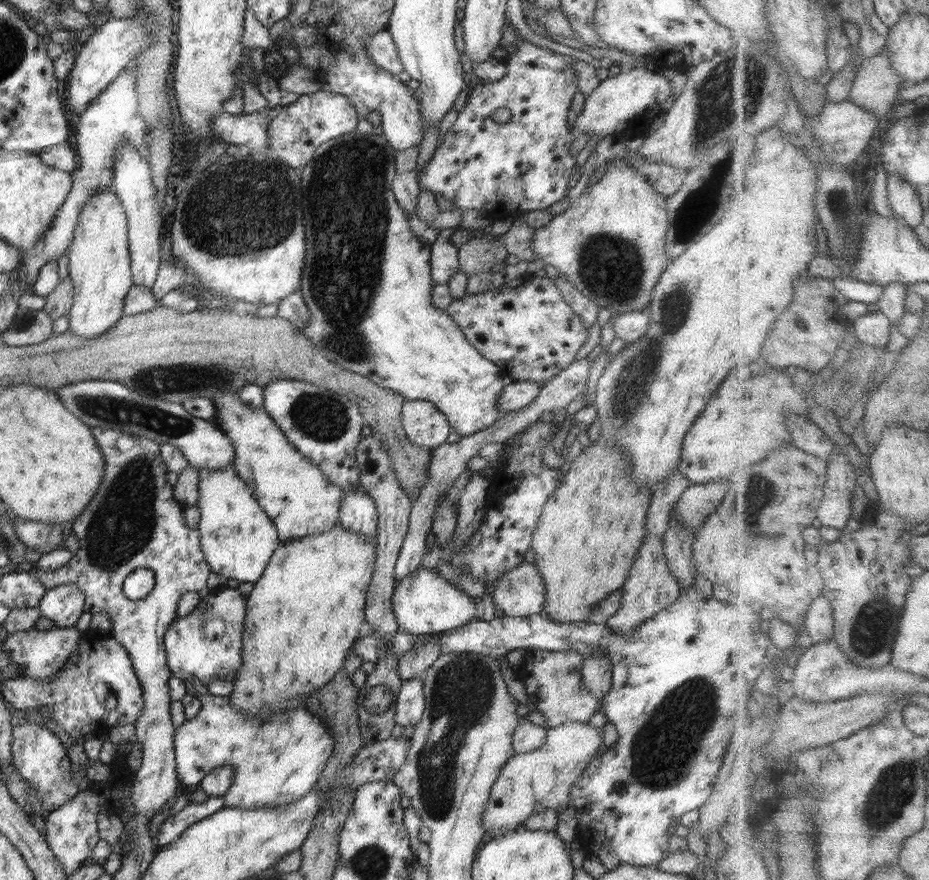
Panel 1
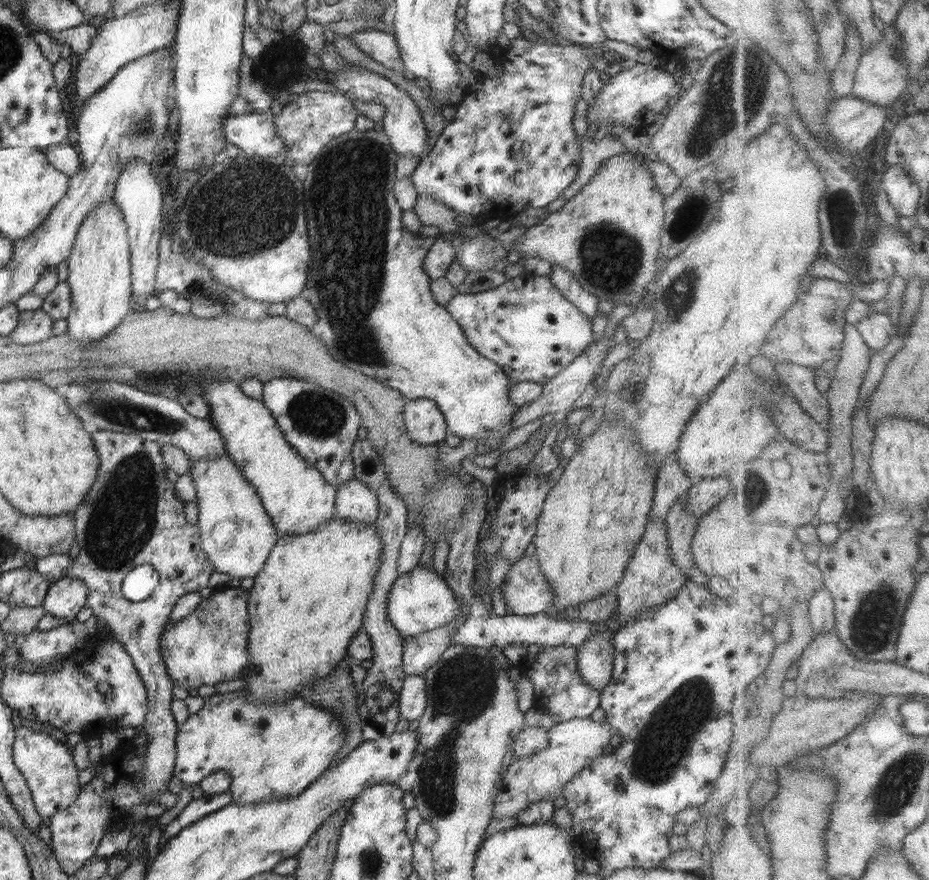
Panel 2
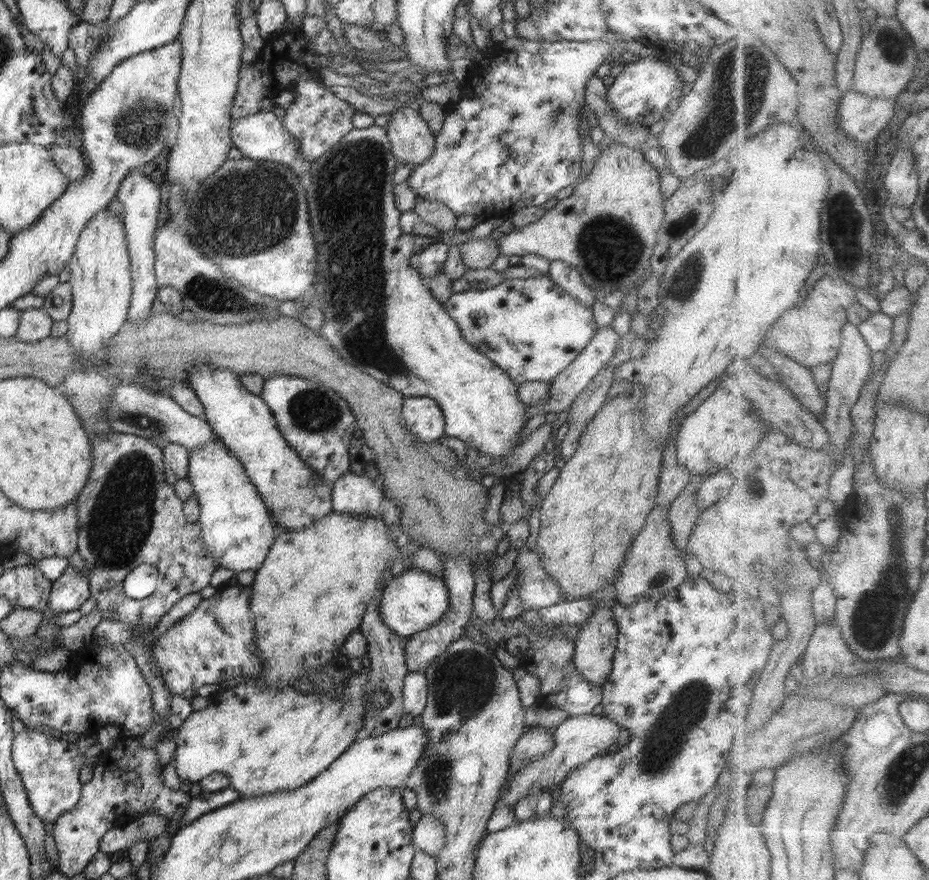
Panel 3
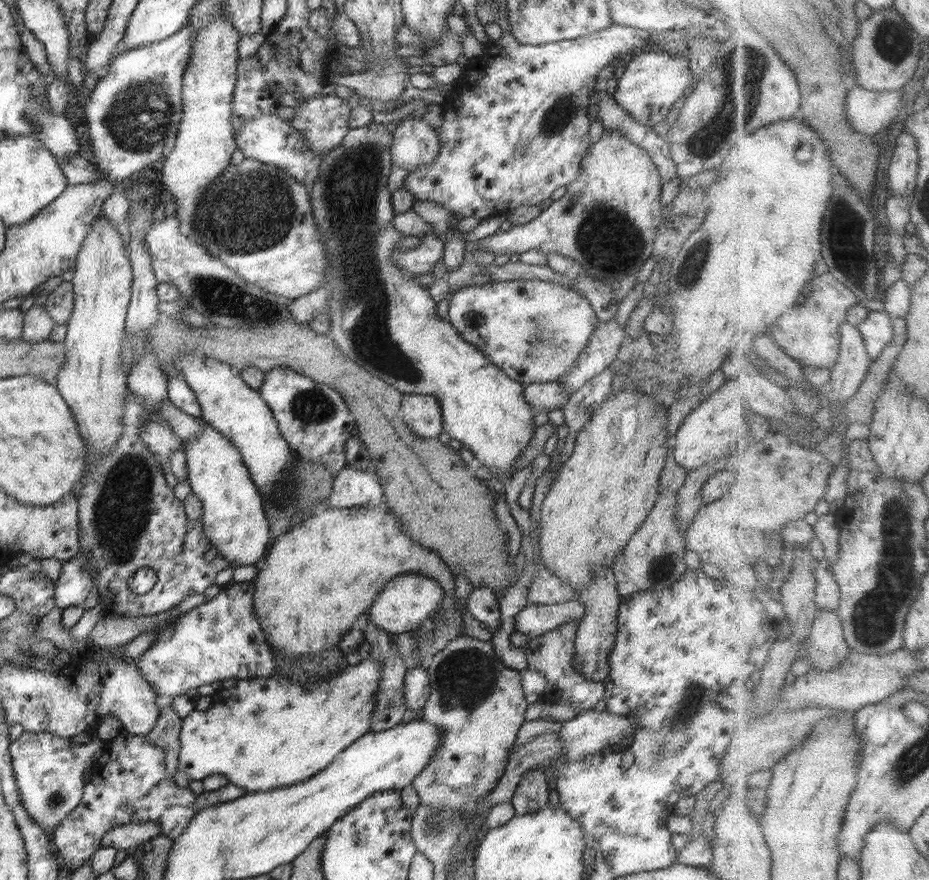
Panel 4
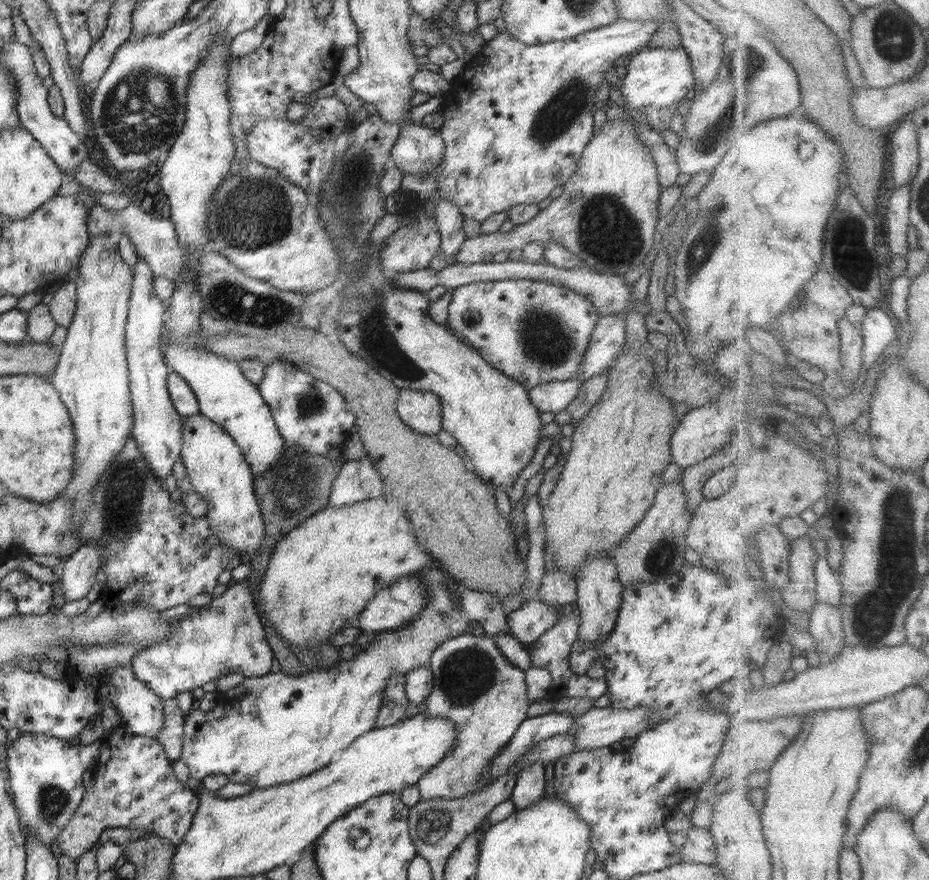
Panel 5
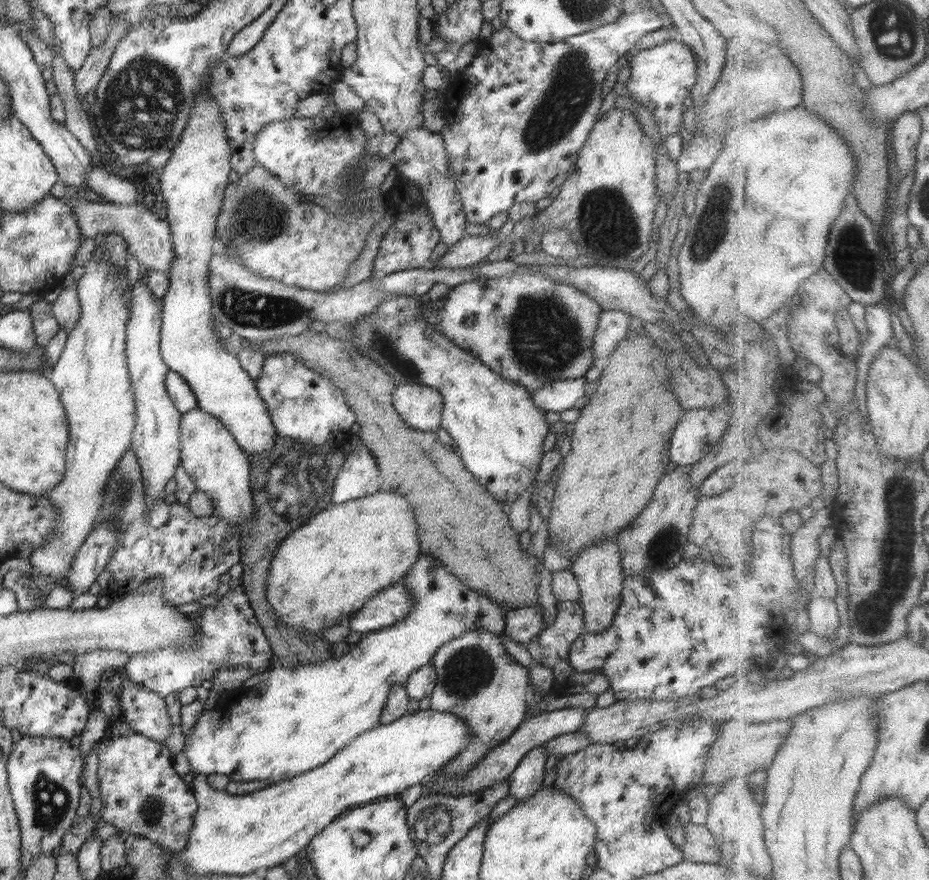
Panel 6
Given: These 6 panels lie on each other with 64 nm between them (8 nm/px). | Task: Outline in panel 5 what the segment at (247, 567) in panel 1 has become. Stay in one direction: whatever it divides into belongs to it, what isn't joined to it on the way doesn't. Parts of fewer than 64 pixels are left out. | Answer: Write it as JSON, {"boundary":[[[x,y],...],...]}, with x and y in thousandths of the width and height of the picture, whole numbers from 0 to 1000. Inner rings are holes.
{"boundary":[[[216,469],[198,474],[195,497],[196,526],[209,558],[222,568],[224,583],[221,588],[226,600],[241,620],[265,638],[280,625],[286,607],[269,527],[250,495]]]}

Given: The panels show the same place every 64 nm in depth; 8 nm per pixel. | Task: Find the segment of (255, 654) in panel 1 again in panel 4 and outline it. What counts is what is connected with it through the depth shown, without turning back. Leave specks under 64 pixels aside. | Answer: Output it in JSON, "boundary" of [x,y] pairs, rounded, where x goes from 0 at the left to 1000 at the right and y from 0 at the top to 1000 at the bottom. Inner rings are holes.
{"boundary":[[[417,573],[409,576],[384,575],[375,578],[362,578],[353,576],[349,581],[322,594],[314,602],[301,608],[286,635],[284,645],[277,650],[272,659],[273,688],[280,714],[284,718],[284,730],[291,734],[293,743],[299,739],[304,747],[296,747],[297,764],[295,767],[304,767],[298,764],[306,757],[319,752],[323,745],[344,745],[344,741],[364,735],[368,723],[383,713],[382,707],[394,697],[406,675],[424,658],[424,656],[439,651],[452,651],[465,656],[475,664],[479,670],[481,682],[491,682],[489,677],[489,655],[482,642],[461,623],[447,617],[426,584],[420,582]]]}

